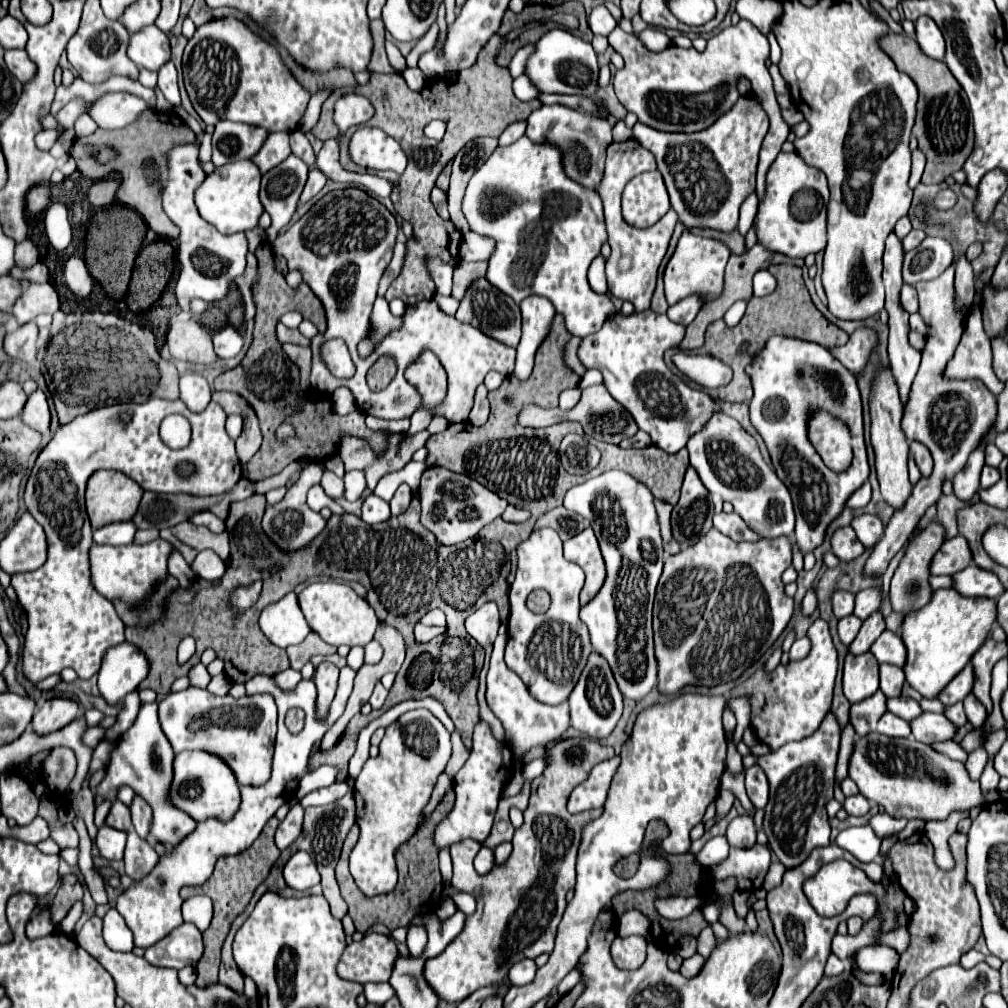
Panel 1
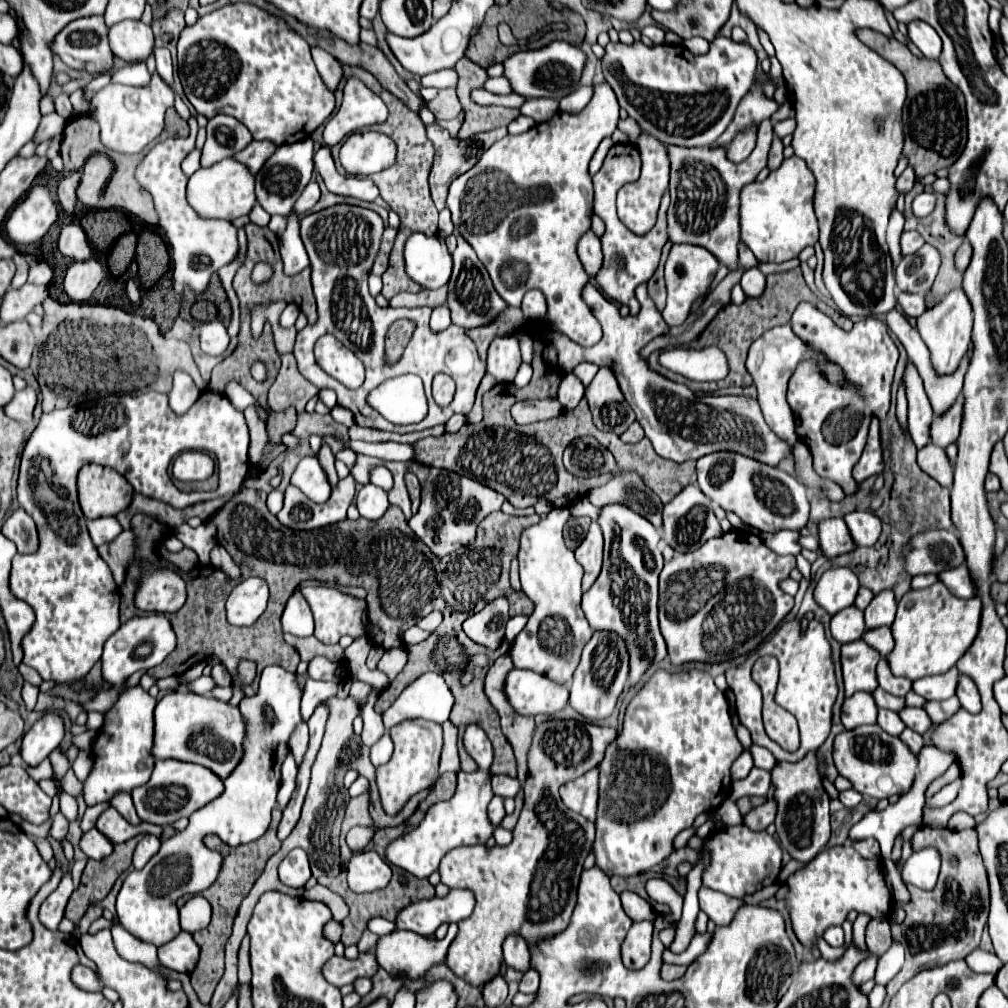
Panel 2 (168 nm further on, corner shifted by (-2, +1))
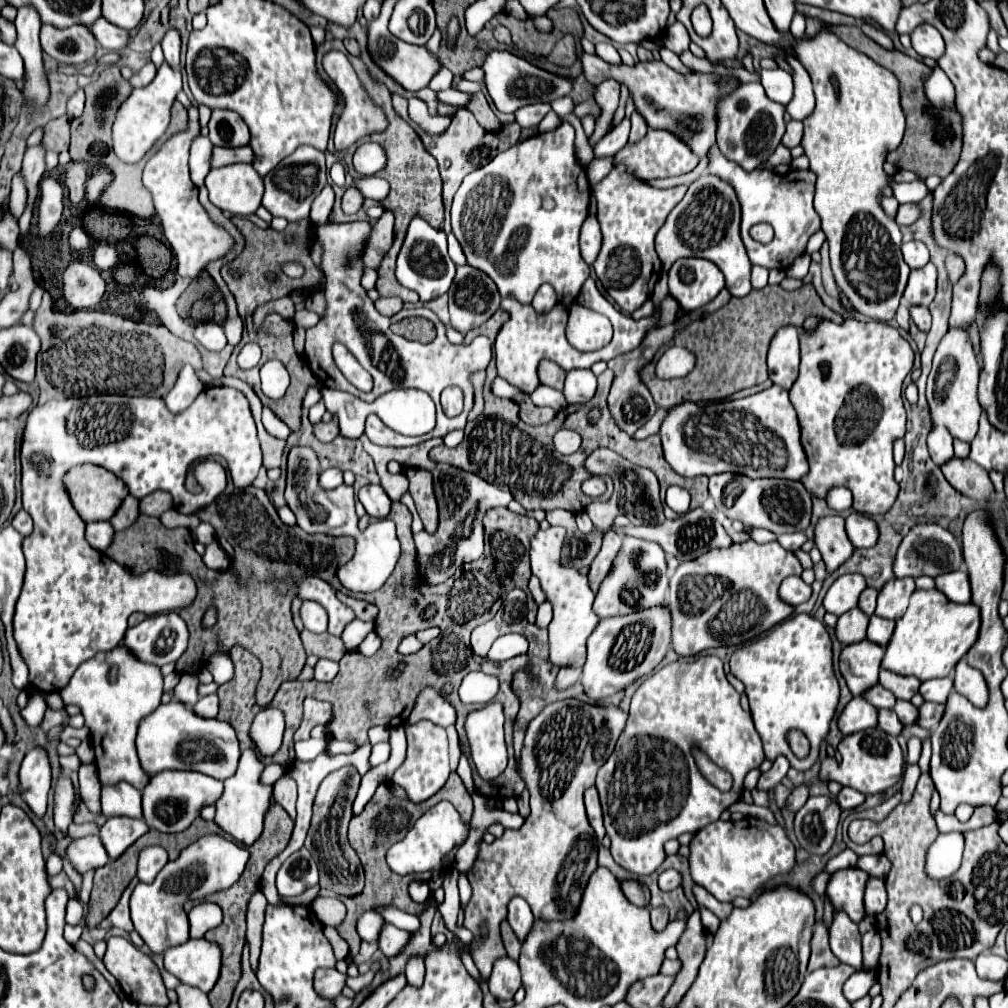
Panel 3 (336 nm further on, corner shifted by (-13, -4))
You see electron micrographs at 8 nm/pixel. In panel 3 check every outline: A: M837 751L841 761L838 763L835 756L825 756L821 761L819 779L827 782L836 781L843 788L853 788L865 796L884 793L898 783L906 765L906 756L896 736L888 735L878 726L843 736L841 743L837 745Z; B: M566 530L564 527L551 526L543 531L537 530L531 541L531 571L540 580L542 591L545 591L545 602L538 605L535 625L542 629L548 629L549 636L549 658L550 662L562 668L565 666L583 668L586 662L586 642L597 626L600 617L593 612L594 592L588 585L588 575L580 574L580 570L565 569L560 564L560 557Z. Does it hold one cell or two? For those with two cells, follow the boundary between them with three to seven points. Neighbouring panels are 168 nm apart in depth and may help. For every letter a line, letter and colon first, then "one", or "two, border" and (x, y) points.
A: one
B: two, border (546, 600), (552, 606), (552, 619), (547, 625), (548, 628)

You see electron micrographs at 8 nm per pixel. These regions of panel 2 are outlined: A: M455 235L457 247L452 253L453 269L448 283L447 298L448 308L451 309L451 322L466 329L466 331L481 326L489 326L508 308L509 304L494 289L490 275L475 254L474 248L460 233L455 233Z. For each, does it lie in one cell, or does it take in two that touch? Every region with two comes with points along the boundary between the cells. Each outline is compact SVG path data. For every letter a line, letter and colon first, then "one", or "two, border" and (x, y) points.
A: one

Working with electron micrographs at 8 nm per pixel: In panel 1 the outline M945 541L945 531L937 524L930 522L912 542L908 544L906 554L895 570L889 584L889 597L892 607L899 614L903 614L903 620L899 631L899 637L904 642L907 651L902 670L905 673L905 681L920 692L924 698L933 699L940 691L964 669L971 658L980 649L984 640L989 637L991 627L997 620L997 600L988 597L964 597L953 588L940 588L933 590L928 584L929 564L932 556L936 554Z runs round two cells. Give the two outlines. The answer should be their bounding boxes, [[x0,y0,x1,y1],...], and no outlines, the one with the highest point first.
[[889,521,945,614],[899,588,997,699]]

